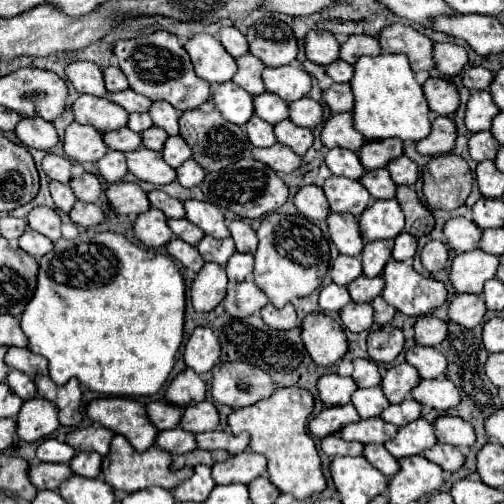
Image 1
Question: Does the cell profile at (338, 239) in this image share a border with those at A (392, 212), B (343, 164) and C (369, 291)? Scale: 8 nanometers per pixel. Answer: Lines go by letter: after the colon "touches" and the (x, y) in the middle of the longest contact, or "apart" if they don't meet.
A: touches (359, 230)
B: apart
C: apart

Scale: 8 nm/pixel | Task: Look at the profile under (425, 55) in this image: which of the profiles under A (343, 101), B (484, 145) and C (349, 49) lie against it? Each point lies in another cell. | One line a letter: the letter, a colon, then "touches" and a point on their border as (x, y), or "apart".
A: apart
B: apart
C: touches (379, 44)

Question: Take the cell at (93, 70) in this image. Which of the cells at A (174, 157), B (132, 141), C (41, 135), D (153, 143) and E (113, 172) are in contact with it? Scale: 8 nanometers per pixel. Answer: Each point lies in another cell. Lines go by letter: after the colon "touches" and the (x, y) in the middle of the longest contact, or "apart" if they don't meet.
A: apart
B: apart
C: apart
D: apart
E: apart

